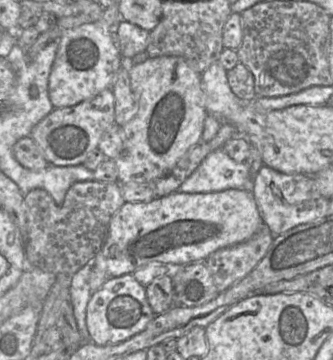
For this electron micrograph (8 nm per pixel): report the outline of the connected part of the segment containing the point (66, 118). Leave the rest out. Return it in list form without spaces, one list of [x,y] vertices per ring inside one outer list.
[[[111,89],[75,106],[54,109],[31,131],[30,138],[52,166],[80,166],[88,155],[98,149],[103,134],[115,123],[115,98]]]

